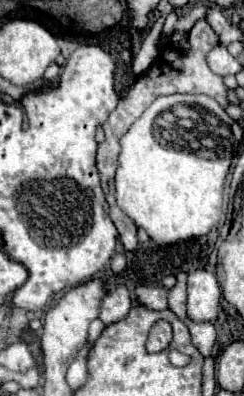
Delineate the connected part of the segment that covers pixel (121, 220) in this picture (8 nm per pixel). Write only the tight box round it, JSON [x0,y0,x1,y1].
[96,20,228,250]

